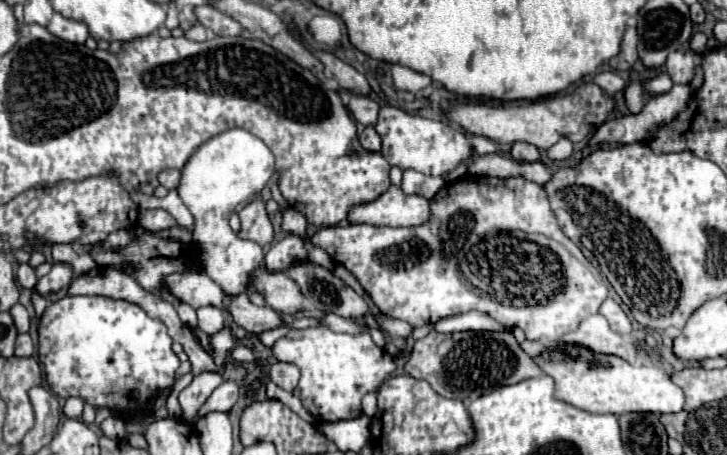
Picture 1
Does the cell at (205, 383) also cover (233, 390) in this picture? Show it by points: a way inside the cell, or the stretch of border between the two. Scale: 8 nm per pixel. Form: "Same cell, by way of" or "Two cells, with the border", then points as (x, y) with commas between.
Two cells, with the border (198, 418), (197, 413), (200, 411), (200, 408), (204, 406), (207, 399), (213, 394), (213, 391), (219, 385), (222, 385), (224, 381)

